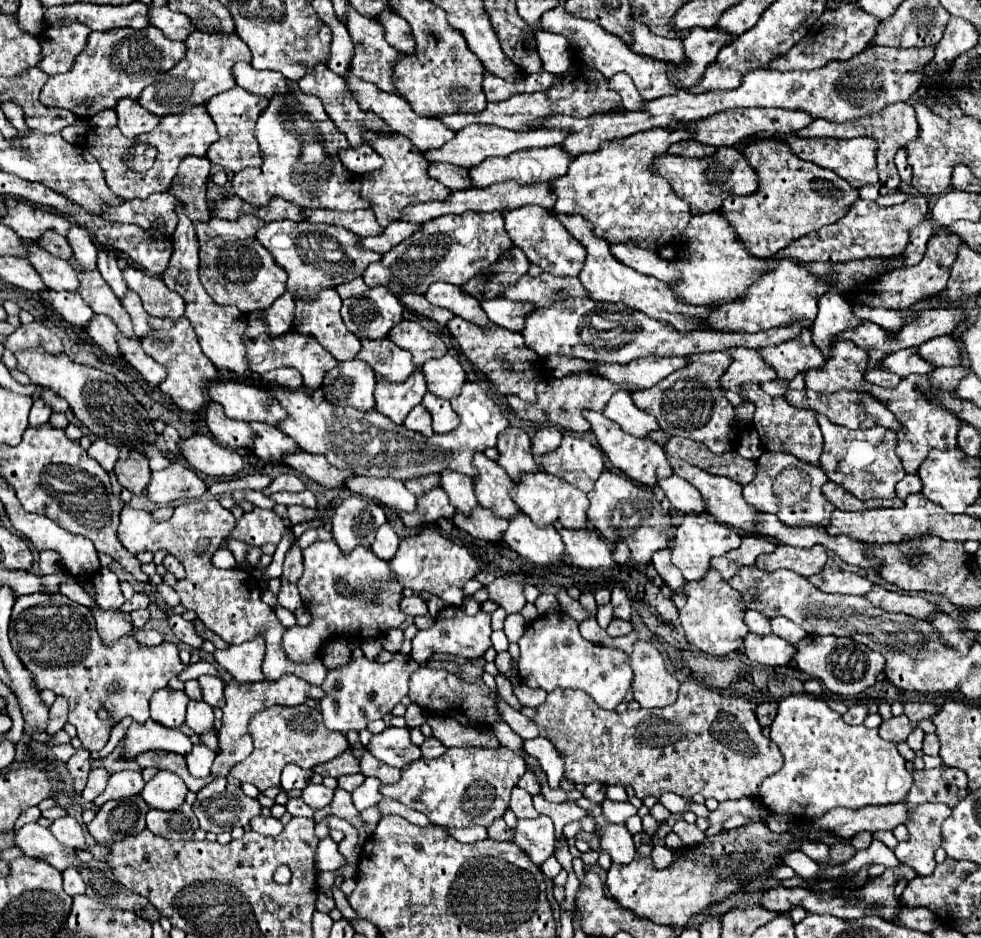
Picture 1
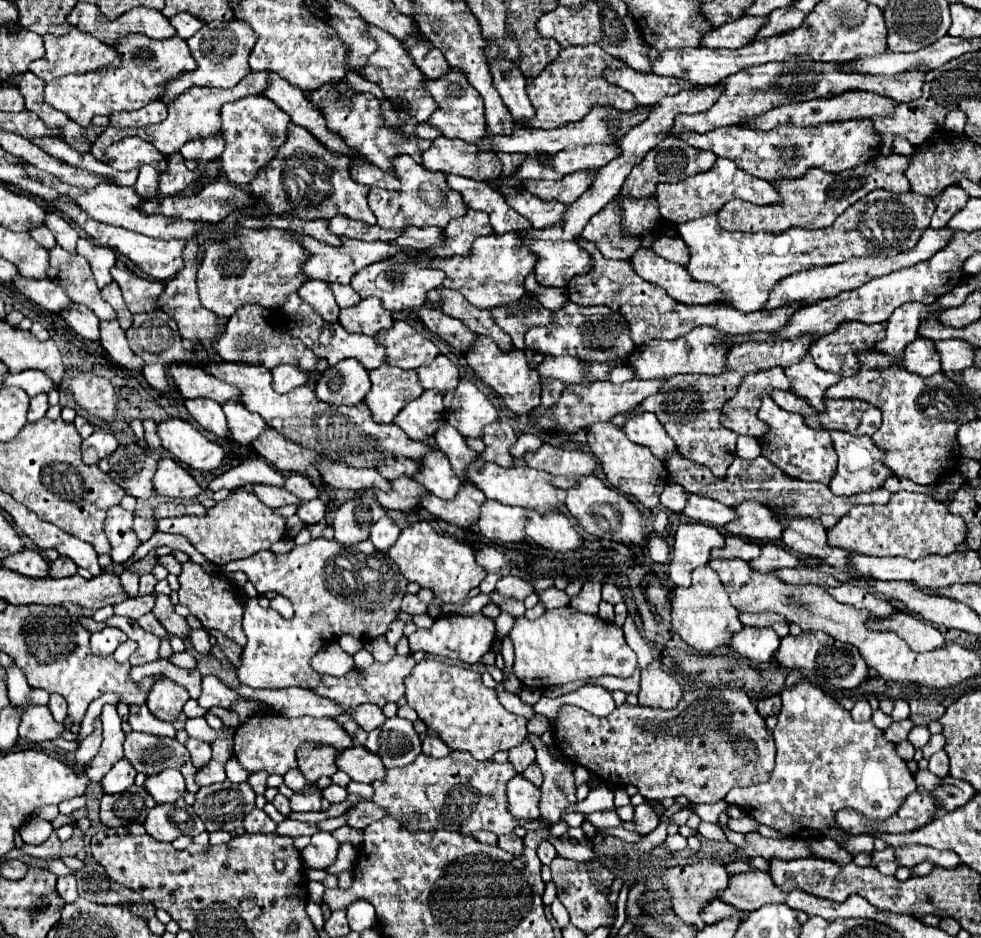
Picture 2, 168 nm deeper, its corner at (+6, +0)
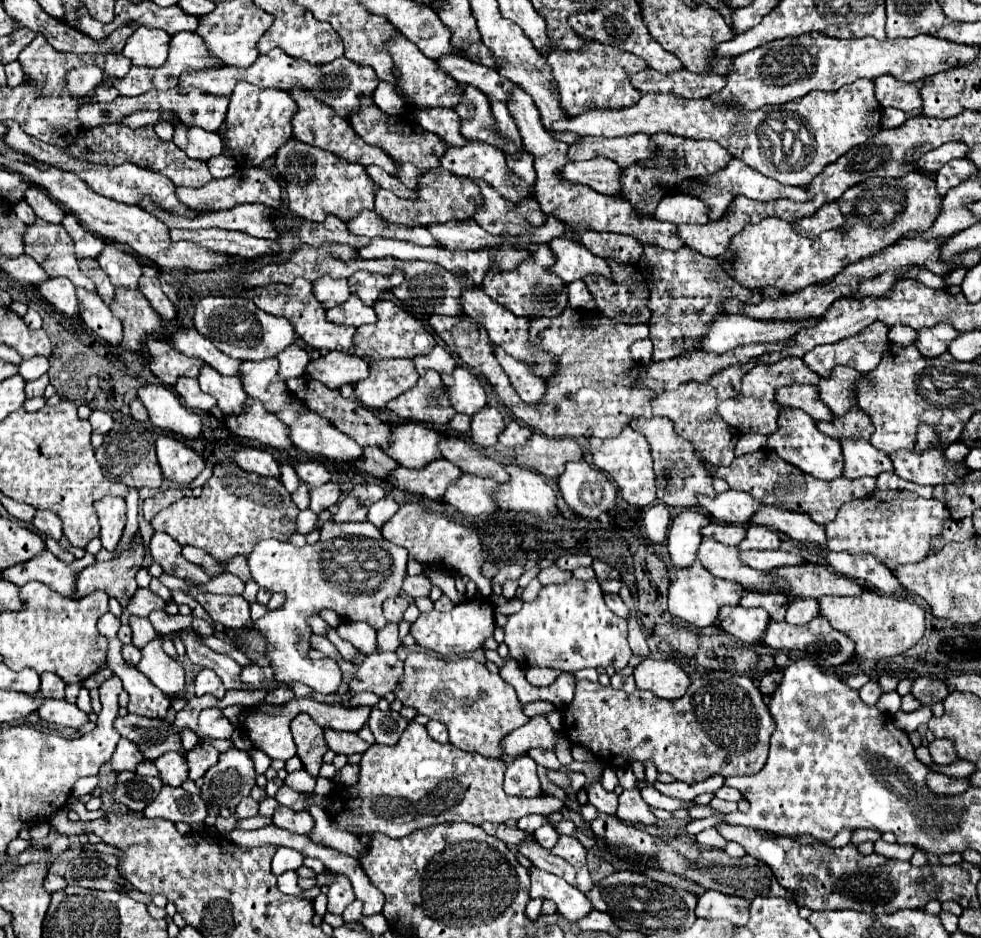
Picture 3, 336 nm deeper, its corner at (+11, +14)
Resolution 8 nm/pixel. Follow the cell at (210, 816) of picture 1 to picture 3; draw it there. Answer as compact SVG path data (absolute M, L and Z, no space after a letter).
M231 749L221 753L219 763L203 775L201 799L215 809L235 811L241 797L255 787L255 769L247 751Z

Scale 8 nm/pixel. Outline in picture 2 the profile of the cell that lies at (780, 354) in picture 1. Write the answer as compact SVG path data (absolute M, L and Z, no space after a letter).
M804 355L800 363L790 365L784 371L786 371L786 377L792 381L792 391L796 395L802 395L804 399L808 399L808 403L816 411L822 411L822 407L824 407L826 389L832 387L834 383L838 383L838 379L840 379L840 375L818 369L814 365L814 361L810 359L810 355Z

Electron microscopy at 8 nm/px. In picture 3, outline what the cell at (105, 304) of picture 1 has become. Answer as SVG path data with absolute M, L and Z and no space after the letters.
M37 219L25 231L25 245L25 253L33 257L49 277L67 277L77 287L95 291L93 281L89 281L89 277L85 277L79 269L73 239L61 225Z

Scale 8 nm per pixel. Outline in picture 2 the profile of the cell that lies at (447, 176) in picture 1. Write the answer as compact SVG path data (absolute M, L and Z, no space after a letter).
M448 175L448 185L450 189L462 193L464 203L474 209L474 211L486 211L490 215L490 225L494 227L494 235L504 235L510 231L518 229L532 229L530 221L522 215L518 215L498 191L494 191L488 183L458 177L458 175Z

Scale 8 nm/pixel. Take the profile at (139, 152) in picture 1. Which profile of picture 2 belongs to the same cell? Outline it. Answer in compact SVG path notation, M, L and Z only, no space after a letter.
M126 137L106 149L104 163L116 171L140 169L142 165L152 165L156 171L166 173L168 161L166 157L148 141L138 137Z

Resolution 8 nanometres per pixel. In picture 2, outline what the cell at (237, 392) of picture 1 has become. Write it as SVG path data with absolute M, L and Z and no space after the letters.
M174 363L174 367L170 369L170 377L174 379L174 383L184 399L208 397L218 403L224 403L228 399L234 399L234 401L240 399L240 393L236 387L212 377L210 373L206 373L200 367L194 367L194 365L188 367L186 363Z

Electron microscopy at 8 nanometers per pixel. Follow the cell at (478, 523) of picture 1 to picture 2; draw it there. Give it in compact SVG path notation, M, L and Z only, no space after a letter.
M462 483L458 495L452 501L442 501L440 497L426 493L426 497L420 501L420 507L428 509L432 515L436 515L446 523L454 523L466 529L478 521L478 513L484 501L486 497L478 487L470 483Z

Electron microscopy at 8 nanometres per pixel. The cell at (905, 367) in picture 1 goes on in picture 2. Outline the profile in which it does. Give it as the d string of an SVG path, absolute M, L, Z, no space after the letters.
M918 337L904 351L904 367L922 377L930 377L940 371L940 355L934 347L934 341Z

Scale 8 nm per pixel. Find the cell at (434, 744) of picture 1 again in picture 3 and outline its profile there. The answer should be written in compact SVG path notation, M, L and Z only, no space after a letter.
M429 721L429 723L427 723L427 731L429 731L429 735L431 735L435 741L439 741L439 743L447 743L447 741L449 741L445 725L441 725L439 721Z

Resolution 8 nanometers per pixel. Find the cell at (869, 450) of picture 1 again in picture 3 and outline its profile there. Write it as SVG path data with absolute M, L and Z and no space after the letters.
M841 439L845 457L843 477L857 479L863 475L877 477L883 471L893 471L893 463L887 453L881 453L865 439Z

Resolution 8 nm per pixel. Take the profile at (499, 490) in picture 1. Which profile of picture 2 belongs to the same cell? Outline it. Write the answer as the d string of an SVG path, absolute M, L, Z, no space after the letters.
M444 423L444 425L440 427L440 431L434 435L434 441L436 441L436 447L448 455L454 473L456 473L464 483L470 483L468 479L464 479L464 469L466 469L468 463L472 463L472 461L478 457L478 453L474 453L474 451L466 445L464 437L462 437L450 423Z

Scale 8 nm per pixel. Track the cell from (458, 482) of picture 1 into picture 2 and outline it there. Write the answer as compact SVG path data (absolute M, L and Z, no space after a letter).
M438 449L428 451L420 459L420 473L414 475L412 479L422 483L426 491L438 495L440 499L454 499L462 485L462 481L452 471L450 461Z

